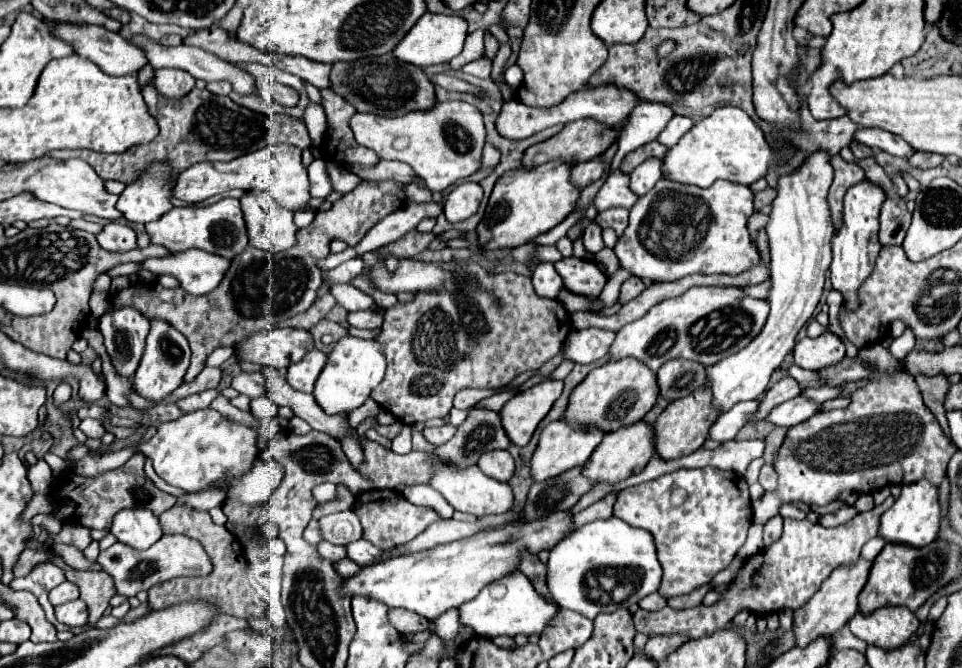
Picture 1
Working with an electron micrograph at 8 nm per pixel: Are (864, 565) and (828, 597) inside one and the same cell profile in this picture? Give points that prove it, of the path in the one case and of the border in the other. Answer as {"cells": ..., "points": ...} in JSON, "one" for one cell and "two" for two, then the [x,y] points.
{"cells":"one","points":[[835,596]]}

